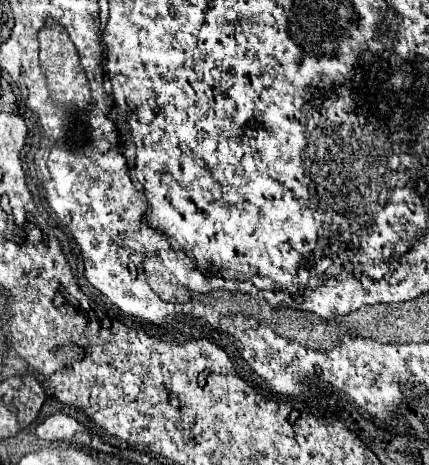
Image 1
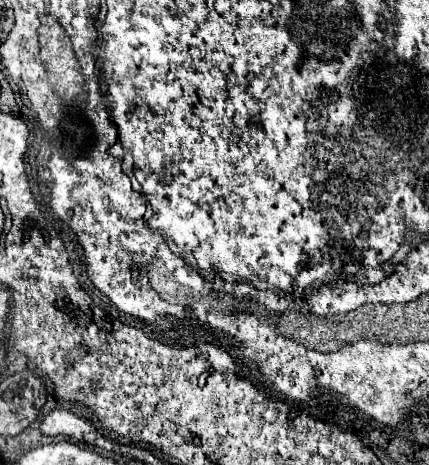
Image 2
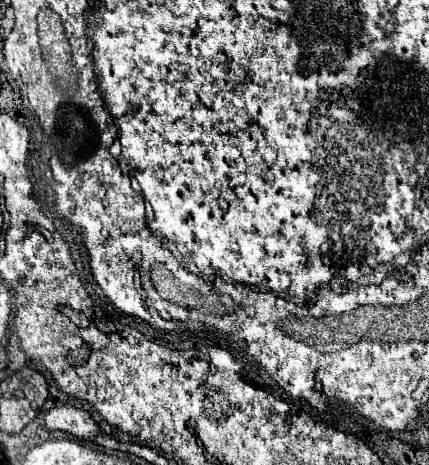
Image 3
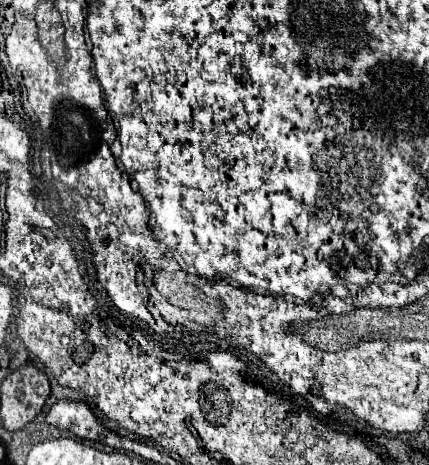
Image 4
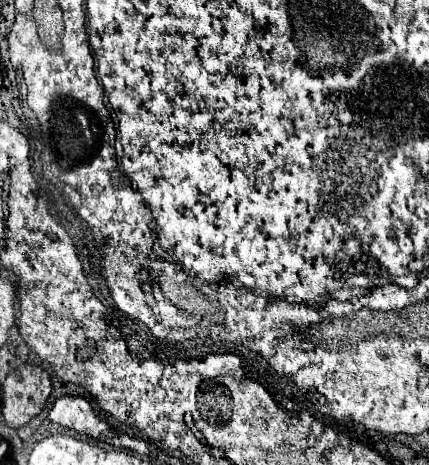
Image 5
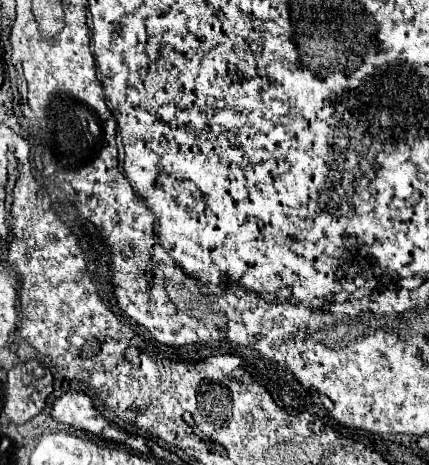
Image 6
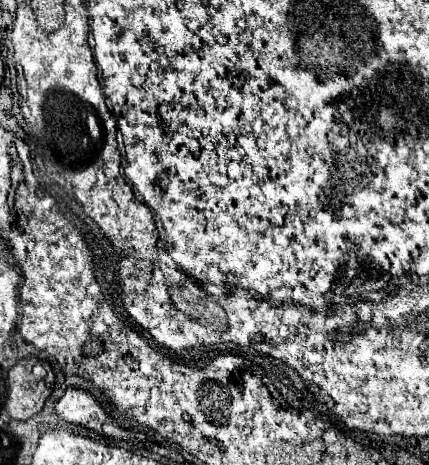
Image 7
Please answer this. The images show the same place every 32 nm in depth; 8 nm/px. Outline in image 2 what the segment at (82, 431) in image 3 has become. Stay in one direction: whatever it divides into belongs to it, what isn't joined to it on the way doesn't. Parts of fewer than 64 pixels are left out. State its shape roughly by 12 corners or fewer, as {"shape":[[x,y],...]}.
{"shape":[[52,410],[40,424],[48,438],[90,444],[96,428],[68,410]]}

